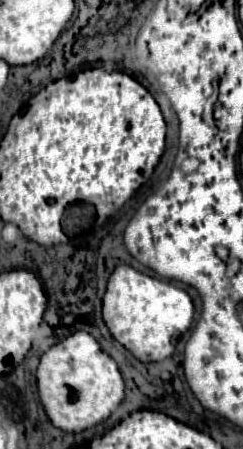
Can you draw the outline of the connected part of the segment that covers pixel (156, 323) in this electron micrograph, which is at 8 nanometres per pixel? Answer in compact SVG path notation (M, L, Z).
M119 265L113 271L103 297L103 321L109 333L143 363L155 363L171 357L177 339L191 327L193 313L191 297L183 289L135 271L129 265Z

